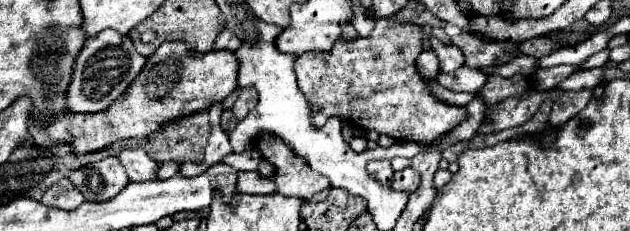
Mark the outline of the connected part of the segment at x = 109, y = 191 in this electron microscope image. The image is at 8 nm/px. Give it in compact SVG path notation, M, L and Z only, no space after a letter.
M107 156L91 166L71 170L71 174L67 178L75 184L75 188L89 202L111 200L129 182L125 168L121 166L121 162L115 156Z

